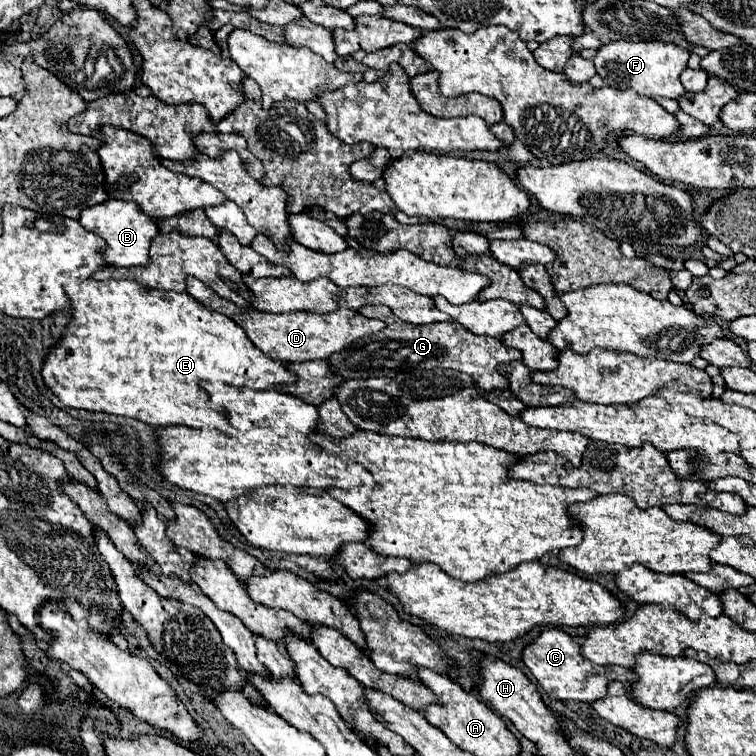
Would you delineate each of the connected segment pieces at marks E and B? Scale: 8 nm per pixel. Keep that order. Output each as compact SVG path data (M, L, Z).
M71 280L65 292L73 302L73 318L63 340L47 356L43 364L43 380L65 406L91 412L107 412L137 418L153 426L213 426L223 430L223 410L209 406L209 396L199 382L225 382L237 388L269 390L297 382L289 374L289 366L273 360L251 344L249 336L229 316L201 306L189 294L163 292L139 286L133 280Z
M107 200L103 204L85 208L79 220L87 230L99 234L107 242L105 260L109 266L145 266L149 264L149 242L159 234L157 222L151 220L147 214L141 214L137 202L127 200Z

